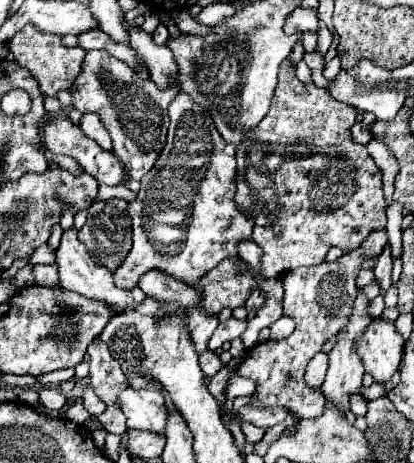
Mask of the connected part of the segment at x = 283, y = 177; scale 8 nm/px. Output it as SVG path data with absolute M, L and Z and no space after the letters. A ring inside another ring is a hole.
M283 61L279 83L263 121L247 133L237 149L237 191L235 203L255 221L253 241L263 249L261 277L277 279L291 269L319 265L329 247L341 247L345 253L357 249L363 237L375 229L385 229L383 173L375 165L367 147L351 141L349 129L355 123L355 109L335 101L327 89L305 87L295 77L295 65Z

